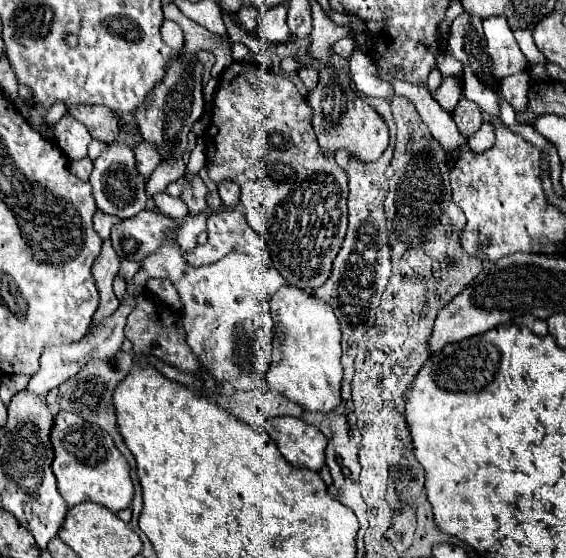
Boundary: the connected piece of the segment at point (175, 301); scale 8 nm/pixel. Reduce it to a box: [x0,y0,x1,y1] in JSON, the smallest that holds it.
[146,278,183,310]

